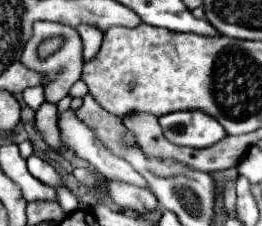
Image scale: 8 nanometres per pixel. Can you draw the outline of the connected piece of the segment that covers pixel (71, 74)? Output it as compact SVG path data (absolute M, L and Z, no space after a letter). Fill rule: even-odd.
M34 22L34 34L28 40L28 44L24 46L20 62L26 68L30 68L30 70L34 70L34 72L38 72L42 76L46 76L46 84L42 84L44 98L46 98L46 102L58 102L64 96L68 96L72 84L80 80L80 72L82 72L82 40L80 40L80 34L76 32L76 28L66 26L66 24L58 24L58 22ZM48 36L64 36L66 42L64 42L64 46L56 54L48 56L46 60L40 60L38 54L36 54L36 48L38 48L40 40L44 40Z

